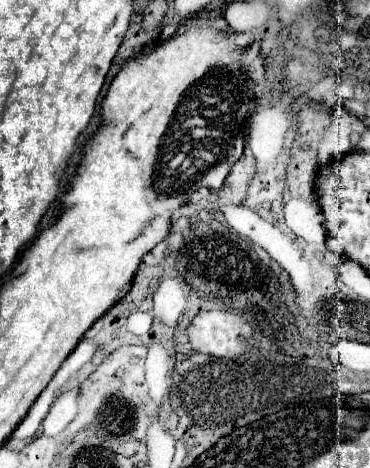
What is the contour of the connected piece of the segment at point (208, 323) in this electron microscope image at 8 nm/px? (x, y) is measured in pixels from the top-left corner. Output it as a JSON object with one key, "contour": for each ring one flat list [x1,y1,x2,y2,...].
{"contour":[[203,312,191,320,191,326,187,328,187,336,191,342,191,348,197,352,209,352,213,358,239,358,249,346,251,346,251,326,229,312]]}

